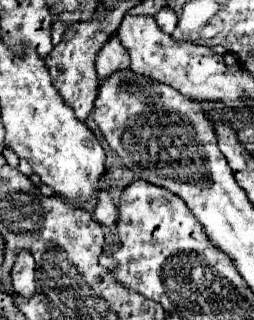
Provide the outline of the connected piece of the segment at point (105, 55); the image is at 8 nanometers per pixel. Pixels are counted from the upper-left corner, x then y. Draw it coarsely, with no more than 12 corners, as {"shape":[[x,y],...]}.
{"shape":[[114,34],[96,56],[100,80],[130,68],[130,56]]}

